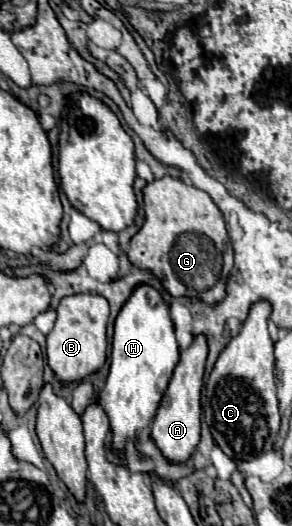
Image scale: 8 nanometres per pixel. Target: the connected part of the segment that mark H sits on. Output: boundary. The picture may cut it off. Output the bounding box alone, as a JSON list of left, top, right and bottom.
[98,286,178,452]

